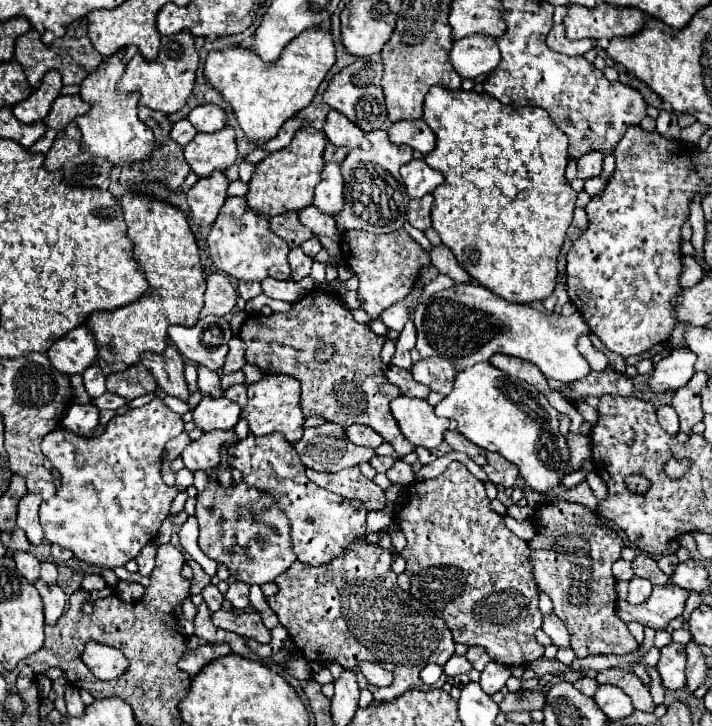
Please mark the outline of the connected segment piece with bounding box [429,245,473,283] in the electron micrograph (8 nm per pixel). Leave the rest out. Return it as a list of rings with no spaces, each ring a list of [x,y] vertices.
[[[445,245],[433,247],[433,251],[429,255],[431,255],[431,263],[439,269],[439,273],[451,277],[457,283],[471,283],[473,281],[473,277],[459,267],[457,259],[453,257],[453,253]]]

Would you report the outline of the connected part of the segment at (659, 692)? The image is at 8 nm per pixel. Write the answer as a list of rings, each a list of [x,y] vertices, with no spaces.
[[[649,669],[651,673],[651,697],[653,697],[653,703],[655,705],[661,705],[663,703],[663,695],[665,695],[665,689],[657,677],[657,671],[655,669]]]

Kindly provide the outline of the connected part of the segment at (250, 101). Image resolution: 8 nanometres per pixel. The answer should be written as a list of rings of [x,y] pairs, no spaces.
[[[315,27],[295,37],[275,63],[261,61],[261,57],[247,47],[215,49],[207,55],[205,77],[233,107],[239,127],[245,131],[245,135],[253,141],[267,141],[277,135],[287,119],[309,107],[321,81],[333,65],[333,33],[329,29]]]

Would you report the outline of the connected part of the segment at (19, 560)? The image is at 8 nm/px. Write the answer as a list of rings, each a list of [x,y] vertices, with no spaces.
[[[17,551],[13,553],[13,559],[17,563],[17,569],[23,577],[27,577],[31,583],[35,583],[39,579],[39,561],[33,553],[25,553],[25,551]]]

